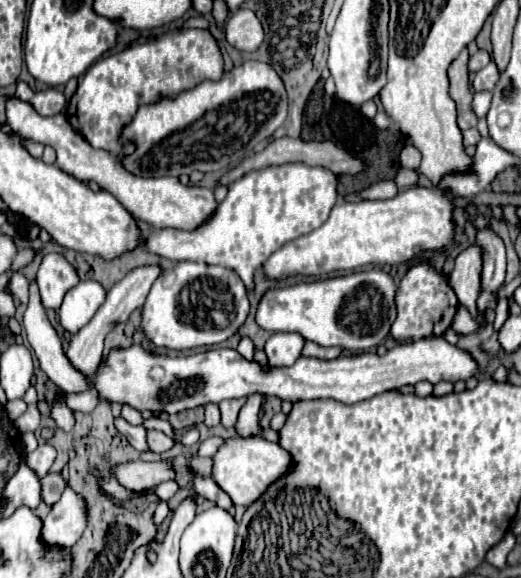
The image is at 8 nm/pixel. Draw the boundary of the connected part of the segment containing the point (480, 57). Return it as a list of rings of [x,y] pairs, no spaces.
[[[476,51],[472,57],[470,57],[470,73],[474,73],[474,71],[478,71],[478,69],[482,69],[484,65],[488,65],[490,63],[490,53],[488,51]]]

